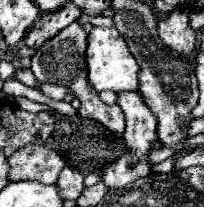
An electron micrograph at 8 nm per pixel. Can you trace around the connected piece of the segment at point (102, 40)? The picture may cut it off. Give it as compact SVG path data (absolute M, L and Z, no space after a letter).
M93 28L87 36L87 50L85 50L85 64L87 64L87 80L91 86L101 92L101 90L111 90L111 92L123 92L123 90L137 90L139 80L137 72L139 66L135 58L131 56L123 36L115 28Z

